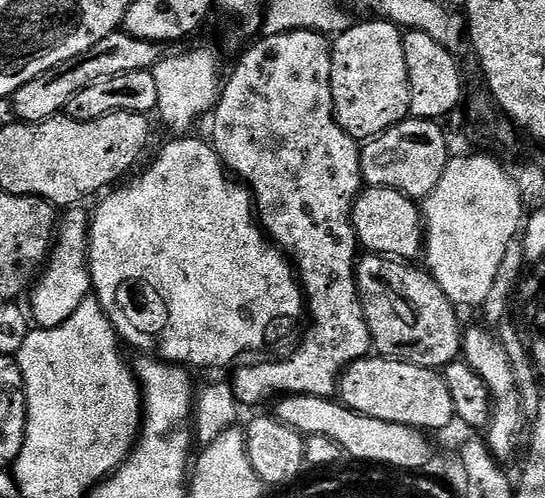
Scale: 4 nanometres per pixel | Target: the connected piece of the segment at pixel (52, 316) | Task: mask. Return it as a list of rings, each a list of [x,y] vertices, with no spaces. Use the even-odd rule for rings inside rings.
[[[72,208],[65,214],[68,215],[65,218],[63,215],[59,219],[46,265],[30,290],[30,295],[32,294],[30,318],[42,330],[58,328],[58,324],[70,320],[78,304],[82,304],[82,300],[89,297],[92,289],[92,278],[88,275],[87,267],[89,211],[87,209],[84,211],[84,208]]]

